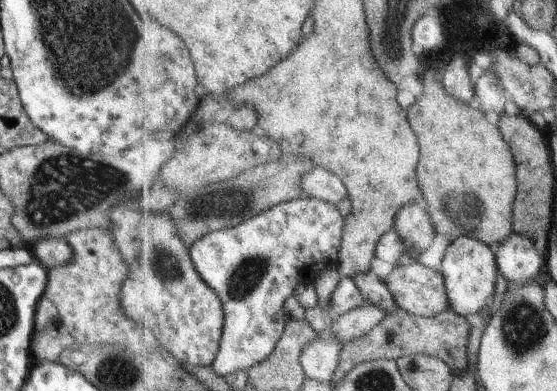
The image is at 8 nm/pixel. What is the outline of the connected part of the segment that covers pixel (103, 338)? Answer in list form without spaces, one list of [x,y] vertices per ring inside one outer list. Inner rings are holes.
[[[102,227],[76,229],[64,236],[64,240],[73,252],[71,260],[60,267],[47,270],[43,292],[45,298],[51,300],[56,307],[58,324],[78,345],[120,344],[136,349],[141,355],[155,354],[152,330],[136,328],[137,324],[121,312],[118,302],[119,290],[126,273],[129,272],[129,267],[126,267],[108,230]],[[138,334],[144,334],[144,338],[138,338]],[[136,340],[144,340],[144,344],[142,342],[136,344]]]

